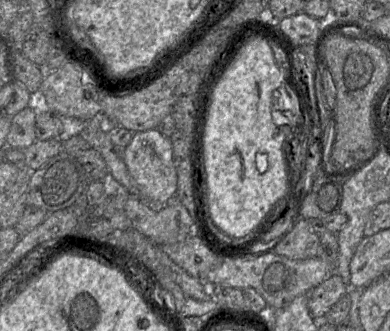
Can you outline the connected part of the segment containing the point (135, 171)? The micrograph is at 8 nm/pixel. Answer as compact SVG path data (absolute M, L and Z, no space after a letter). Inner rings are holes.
M156 128L133 134L130 143L123 149L123 158L131 177L139 187L139 197L154 207L162 207L174 200L177 190L177 161L169 137L162 135Z

